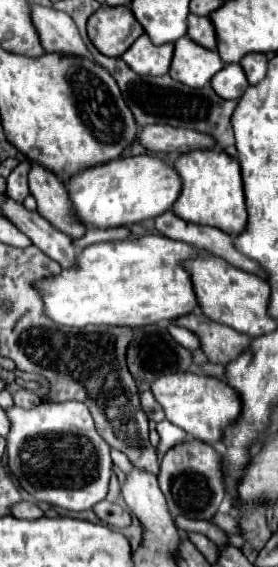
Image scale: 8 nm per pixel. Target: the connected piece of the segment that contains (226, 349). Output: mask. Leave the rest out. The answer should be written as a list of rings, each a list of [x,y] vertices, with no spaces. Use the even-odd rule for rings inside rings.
[[[185,314],[173,320],[175,326],[183,326],[191,332],[195,332],[201,340],[201,350],[209,358],[209,362],[223,364],[233,360],[241,350],[247,348],[249,338],[245,334],[239,334],[237,330],[223,326],[219,322],[213,322],[205,314]]]

